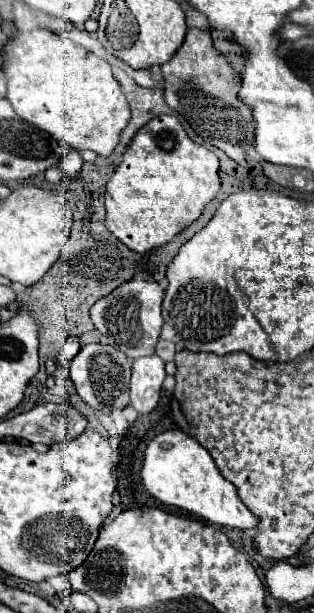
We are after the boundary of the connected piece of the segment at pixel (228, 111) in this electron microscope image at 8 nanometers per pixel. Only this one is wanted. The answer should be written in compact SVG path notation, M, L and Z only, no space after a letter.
M189 28L173 58L161 64L161 72L165 80L165 102L179 112L205 142L245 166L245 150L253 146L253 118L249 116L249 108L237 100L239 74L213 50L211 34L201 28Z

